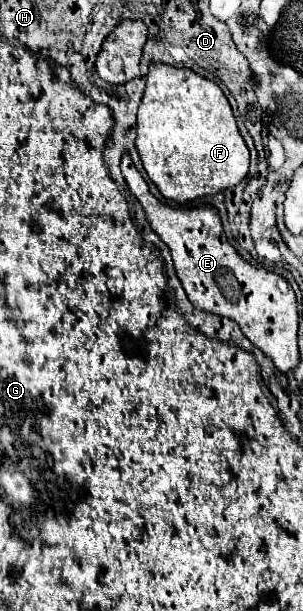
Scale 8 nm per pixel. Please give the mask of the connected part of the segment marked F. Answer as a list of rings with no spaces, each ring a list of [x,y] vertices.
[[[151,63],[147,73],[147,87],[137,113],[137,151],[151,181],[159,187],[161,195],[187,203],[197,197],[215,195],[229,187],[239,185],[249,173],[249,149],[237,129],[233,109],[225,93],[209,79],[193,73],[185,67],[173,67],[167,63]]]

